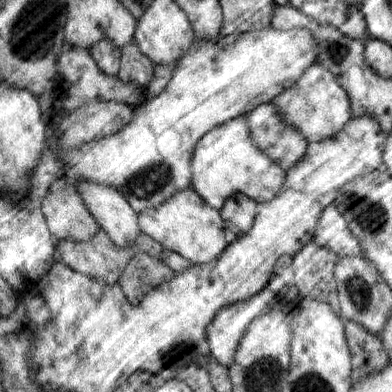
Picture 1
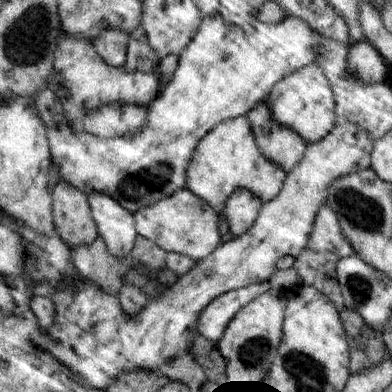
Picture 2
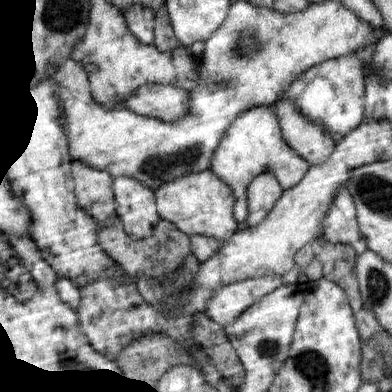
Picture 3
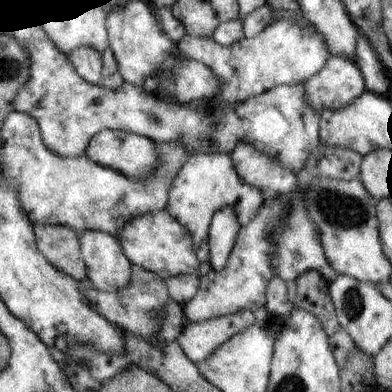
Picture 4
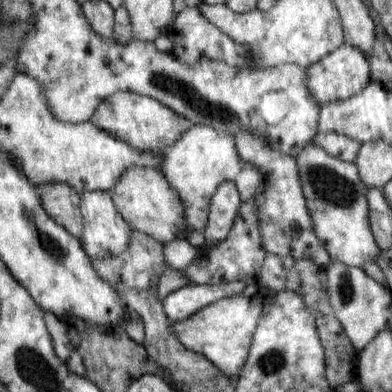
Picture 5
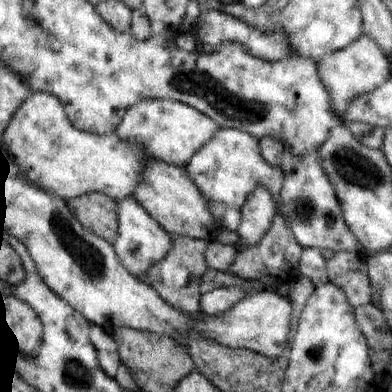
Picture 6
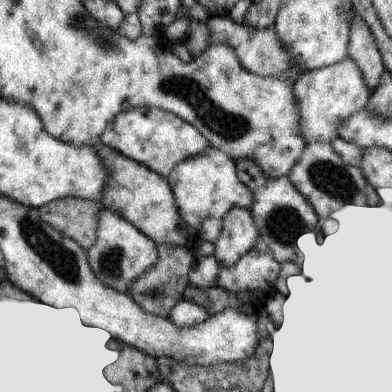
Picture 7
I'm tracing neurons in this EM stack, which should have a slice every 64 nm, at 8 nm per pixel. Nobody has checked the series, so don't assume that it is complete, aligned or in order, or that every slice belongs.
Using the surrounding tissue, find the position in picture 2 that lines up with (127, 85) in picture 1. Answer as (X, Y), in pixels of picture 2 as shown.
(133, 81)

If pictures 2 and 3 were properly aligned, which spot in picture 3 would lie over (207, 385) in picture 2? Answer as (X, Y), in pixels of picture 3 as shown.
(221, 375)

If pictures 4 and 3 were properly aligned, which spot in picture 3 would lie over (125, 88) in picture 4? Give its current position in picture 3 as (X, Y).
(174, 44)

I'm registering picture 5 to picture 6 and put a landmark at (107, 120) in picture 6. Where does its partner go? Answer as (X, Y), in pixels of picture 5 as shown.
(81, 112)

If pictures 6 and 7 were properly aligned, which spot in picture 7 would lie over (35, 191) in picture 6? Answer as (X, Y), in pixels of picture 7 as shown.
(8, 195)

